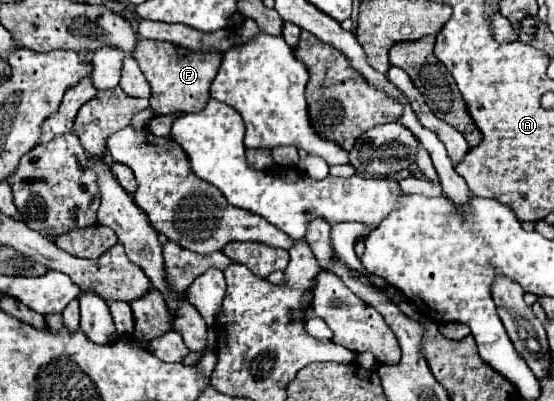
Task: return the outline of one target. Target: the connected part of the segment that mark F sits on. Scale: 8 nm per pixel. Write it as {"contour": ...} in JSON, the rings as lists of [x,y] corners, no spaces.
{"contour":[[[139,35],[139,43],[133,51],[133,57],[139,61],[139,67],[153,87],[149,107],[157,115],[165,113],[197,113],[203,111],[209,101],[209,87],[219,71],[223,61],[221,51],[191,51],[167,41],[151,41]]]}

